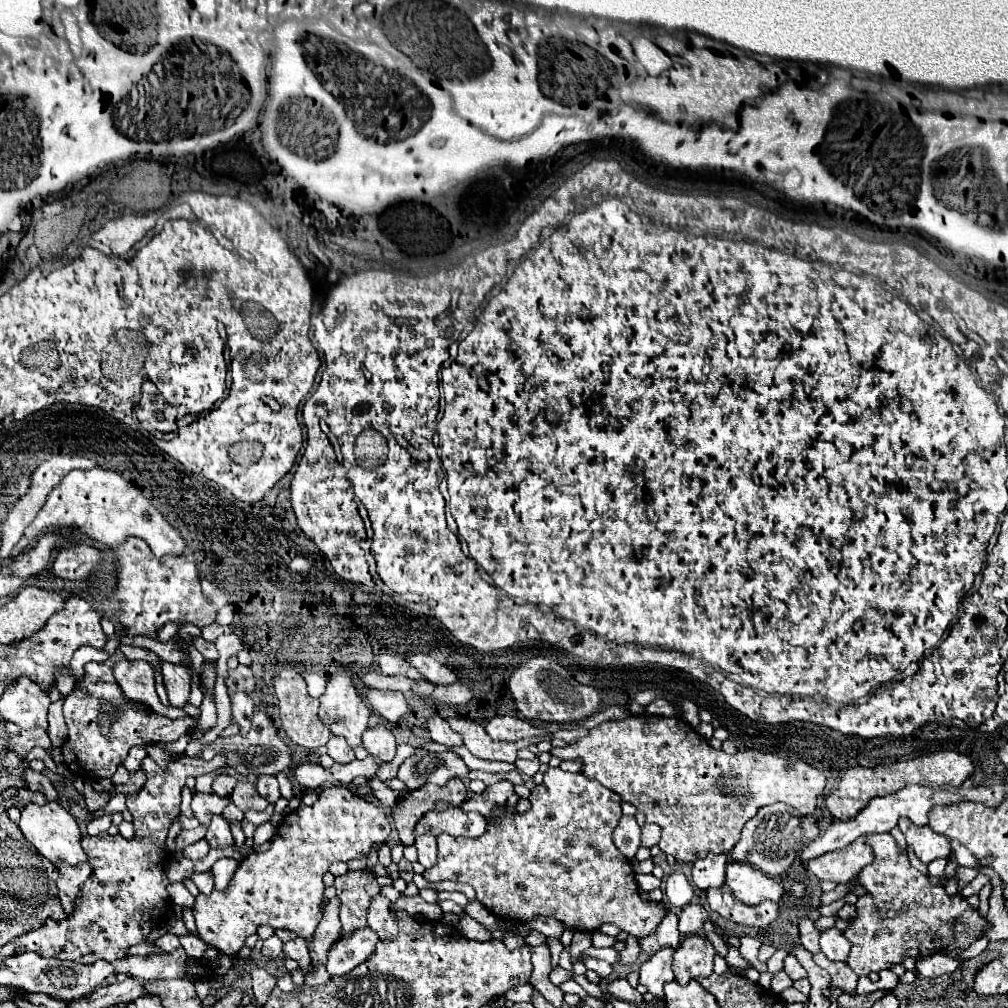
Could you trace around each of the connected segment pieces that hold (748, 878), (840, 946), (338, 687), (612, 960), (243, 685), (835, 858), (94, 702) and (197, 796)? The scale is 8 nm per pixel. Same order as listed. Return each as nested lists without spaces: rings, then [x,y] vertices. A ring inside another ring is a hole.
[[[728,864],[726,884],[740,902],[750,906],[756,906],[762,900],[778,902],[784,894],[782,884],[778,884],[772,876],[766,876],[764,872],[752,868],[750,864]]]
[[[828,928],[820,936],[820,948],[830,960],[842,960],[844,962],[848,958],[850,946],[852,946],[852,942],[838,928]]]
[[[340,664],[338,666],[338,670],[334,672],[334,676],[330,678],[330,682],[326,686],[326,692],[320,696],[319,704],[319,717],[322,718],[324,726],[330,728],[332,734],[344,736],[352,748],[362,744],[362,732],[368,726],[370,708],[360,698],[358,690],[356,690],[356,684],[354,684],[354,678],[350,674],[350,666],[348,664]]]
[[[588,948],[586,952],[582,952],[580,956],[578,956],[578,962],[582,962],[582,958],[584,956],[594,956],[594,958],[600,958],[600,960],[606,960],[608,964],[612,964],[612,966],[616,966],[616,964],[620,964],[620,952],[616,950],[616,948]]]
[[[238,664],[238,668],[234,670],[228,670],[228,676],[226,676],[226,686],[228,686],[228,692],[234,692],[234,690],[244,690],[244,692],[252,692],[254,690],[254,674],[248,666],[242,666]]]
[[[858,838],[854,844],[826,852],[820,858],[814,858],[806,864],[806,870],[818,876],[820,880],[832,880],[832,882],[850,882],[856,878],[856,874],[868,866],[868,862],[874,858],[872,848],[866,844],[866,838]]]
[[[88,662],[84,666],[84,678],[76,682],[76,688],[64,700],[64,718],[68,724],[68,742],[62,746],[64,764],[72,774],[82,778],[112,778],[116,766],[126,758],[132,746],[178,740],[182,734],[192,732],[198,724],[192,716],[172,720],[152,712],[142,702],[130,700],[118,686],[112,668],[104,662]],[[100,704],[112,704],[118,710],[116,716],[110,716],[110,732],[106,736],[98,722],[98,716],[102,714]]]
[[[194,792],[192,798],[192,810],[194,816],[200,820],[200,824],[208,826],[210,818],[214,814],[222,814],[222,810],[230,804],[230,796],[218,796],[214,792],[210,794],[202,794],[202,792]]]

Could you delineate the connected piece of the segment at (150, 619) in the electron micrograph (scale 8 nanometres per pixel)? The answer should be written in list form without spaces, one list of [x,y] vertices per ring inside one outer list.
[[[128,538],[128,542],[112,550],[118,570],[118,590],[110,596],[110,610],[120,626],[128,628],[130,636],[144,634],[154,638],[156,630],[166,622],[192,622],[202,628],[216,620],[218,608],[204,598],[196,566],[190,558],[156,558],[140,538]]]

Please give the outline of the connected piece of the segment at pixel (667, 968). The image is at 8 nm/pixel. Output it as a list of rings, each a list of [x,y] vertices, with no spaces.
[[[670,946],[668,948],[660,948],[640,968],[640,984],[644,984],[648,988],[648,992],[658,996],[660,1000],[664,998],[664,990],[662,990],[664,984],[674,980],[672,954],[674,954],[674,948],[670,948]]]

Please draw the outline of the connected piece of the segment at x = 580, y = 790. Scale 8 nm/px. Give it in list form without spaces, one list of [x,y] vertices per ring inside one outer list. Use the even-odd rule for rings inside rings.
[[[548,768],[543,776],[543,782],[534,787],[536,790],[528,797],[532,804],[530,812],[520,814],[516,808],[508,810],[508,806],[494,808],[492,818],[486,820],[486,832],[478,838],[452,838],[450,834],[440,834],[438,862],[424,870],[424,880],[466,882],[476,890],[476,898],[492,914],[508,920],[528,920],[534,914],[542,914],[554,916],[570,930],[591,932],[602,924],[612,923],[638,939],[650,935],[662,922],[666,908],[660,910],[660,902],[644,902],[640,898],[634,870],[612,842],[612,830],[622,816],[622,798],[580,772],[572,774],[560,768]],[[562,868],[568,870],[568,886],[562,880]]]

